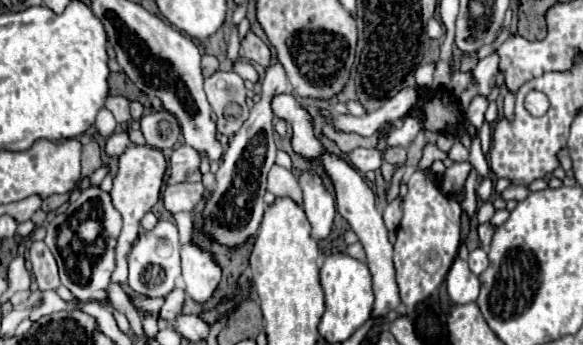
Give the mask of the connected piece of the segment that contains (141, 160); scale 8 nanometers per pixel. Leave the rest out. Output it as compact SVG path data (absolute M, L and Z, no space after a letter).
M130 145L126 147L126 151L120 155L120 163L118 163L118 175L114 177L114 187L110 191L112 195L112 203L114 207L120 211L124 225L122 225L122 233L118 237L118 245L116 245L116 269L112 273L112 281L124 285L128 281L128 267L126 267L126 255L132 247L132 243L138 237L138 229L140 229L140 219L144 217L144 213L150 211L150 207L158 201L160 195L160 187L162 187L162 177L164 177L164 169L166 169L166 159L164 155L154 149L154 147L138 147L138 145Z

